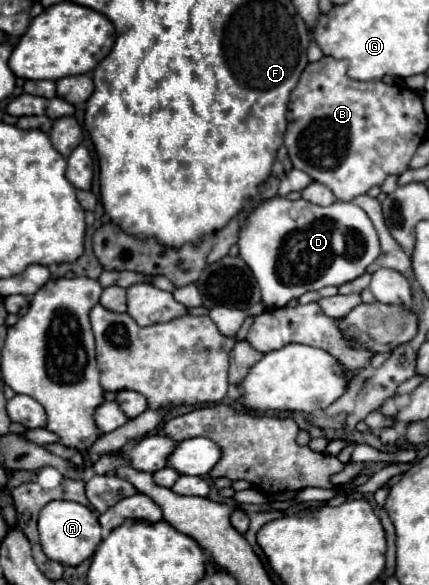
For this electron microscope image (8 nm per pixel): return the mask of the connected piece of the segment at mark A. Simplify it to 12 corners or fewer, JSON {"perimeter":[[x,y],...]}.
{"perimeter":[[55,500],[39,514],[47,558],[77,566],[101,544],[97,514]]}

